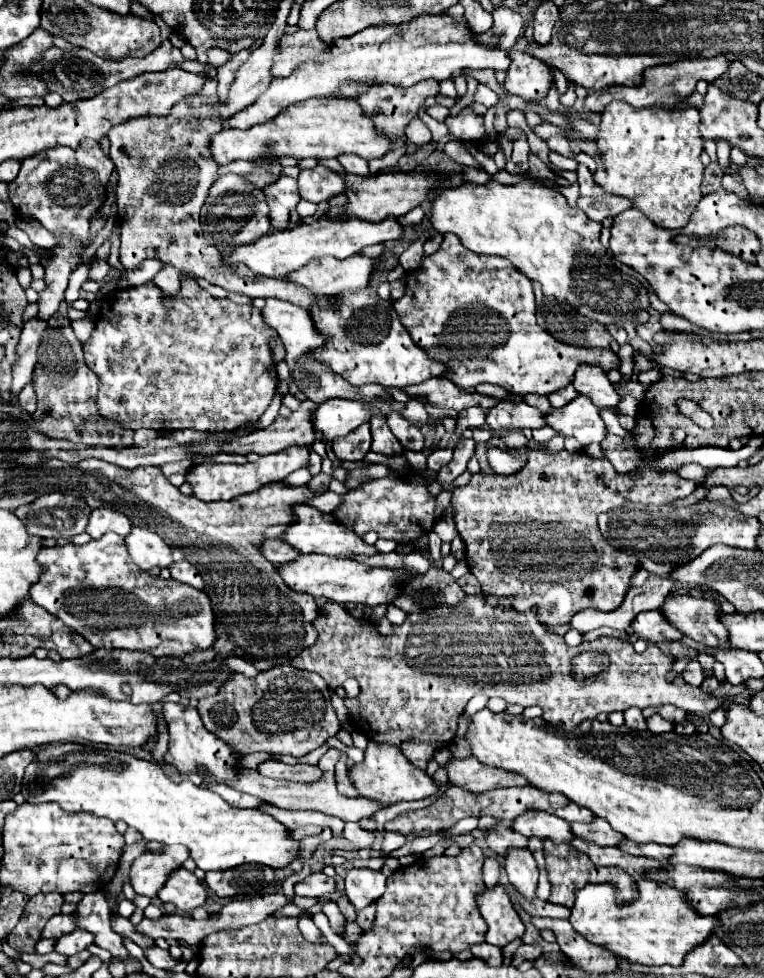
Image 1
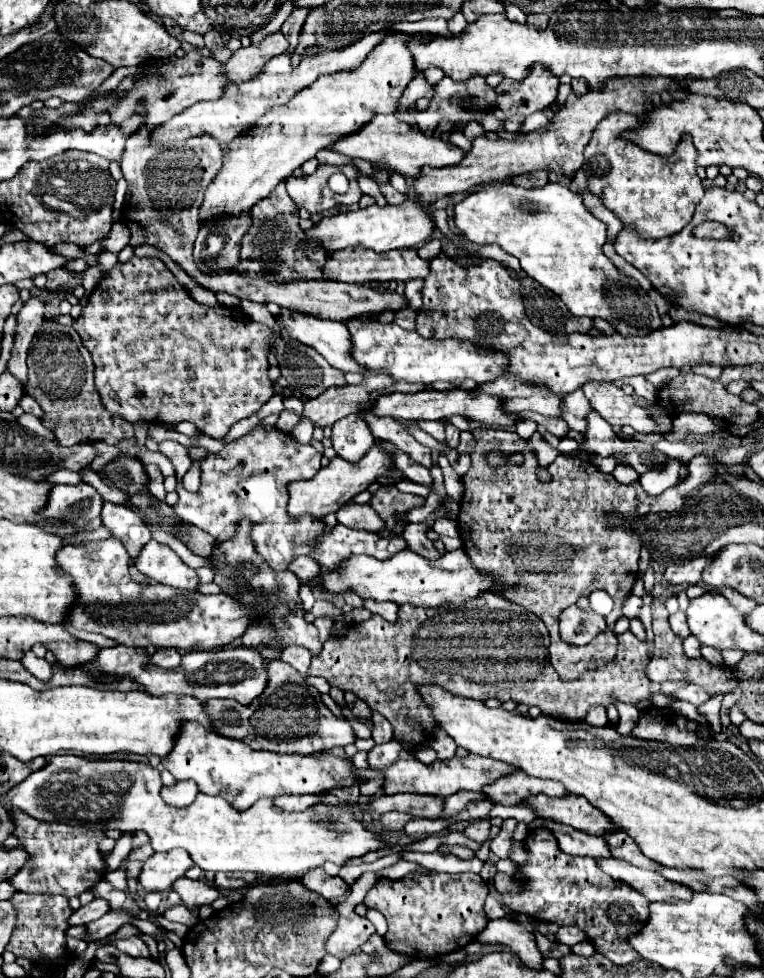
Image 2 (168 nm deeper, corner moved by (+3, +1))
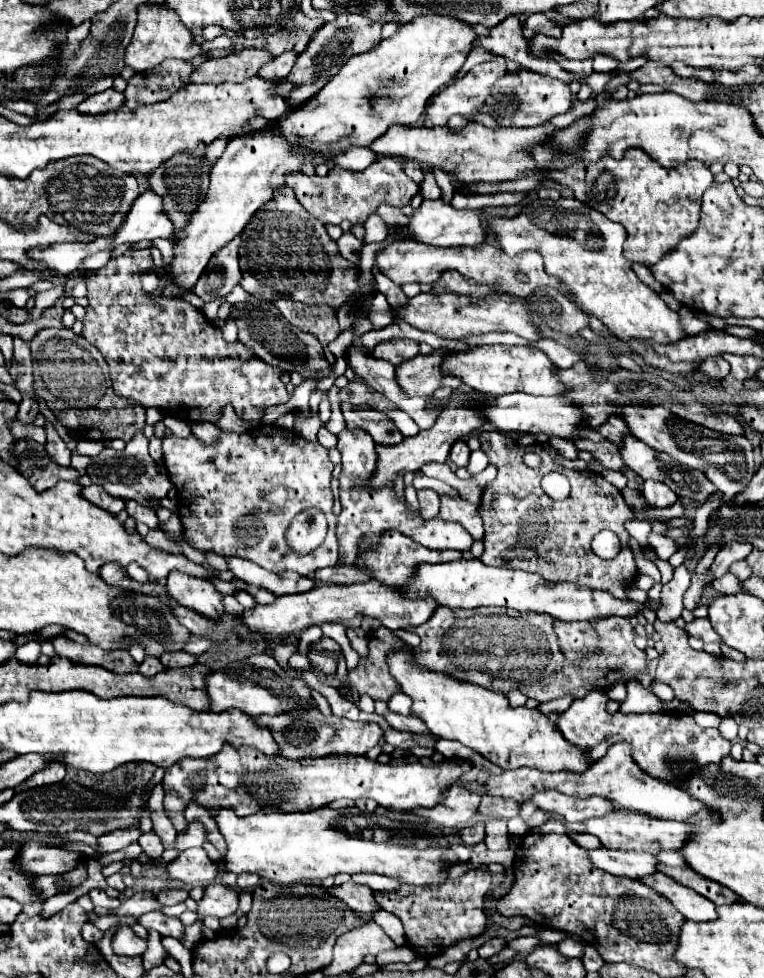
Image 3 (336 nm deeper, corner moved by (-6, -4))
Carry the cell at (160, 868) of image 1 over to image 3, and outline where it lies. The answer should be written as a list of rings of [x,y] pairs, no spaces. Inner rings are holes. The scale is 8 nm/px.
[[[193,847],[193,849],[183,851],[165,869],[167,869],[169,879],[207,885],[207,883],[213,883],[213,879],[217,877],[219,863],[213,861],[203,847]]]

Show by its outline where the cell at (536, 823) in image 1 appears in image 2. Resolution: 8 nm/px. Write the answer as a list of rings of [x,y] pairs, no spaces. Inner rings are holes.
[[[536,818],[528,824],[530,830],[536,828],[550,828],[550,832],[554,832],[560,850],[564,850],[566,854],[572,856],[590,856],[590,858],[606,858],[610,856],[610,850],[604,842],[604,838],[600,836],[586,836],[586,832],[578,832],[576,828],[570,828],[566,824],[558,824],[554,820],[544,820],[544,818]]]

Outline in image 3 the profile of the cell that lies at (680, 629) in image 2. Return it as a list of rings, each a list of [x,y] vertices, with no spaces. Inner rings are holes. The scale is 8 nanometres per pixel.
[[[695,619],[691,623],[685,625],[685,631],[697,639],[701,639],[703,643],[713,643],[713,641],[719,641],[719,635],[713,631],[711,623],[707,619]]]

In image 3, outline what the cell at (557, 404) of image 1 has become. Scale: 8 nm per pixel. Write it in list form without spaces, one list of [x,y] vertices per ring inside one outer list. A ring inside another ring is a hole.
[[[611,417],[607,423],[603,423],[599,429],[597,429],[603,437],[607,437],[609,441],[615,441],[617,445],[623,445],[623,433],[631,433],[629,429],[627,429],[627,423],[623,421],[623,419],[619,419],[619,417]]]

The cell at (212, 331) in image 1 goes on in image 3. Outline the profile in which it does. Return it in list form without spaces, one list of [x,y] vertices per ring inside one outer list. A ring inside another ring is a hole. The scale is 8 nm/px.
[[[131,249],[119,257],[113,257],[105,267],[87,271],[87,315],[83,319],[83,337],[95,345],[105,357],[117,395],[131,397],[145,407],[159,407],[167,415],[185,419],[187,423],[211,421],[221,415],[221,407],[231,403],[235,413],[245,421],[259,421],[263,417],[263,405],[279,405],[289,401],[289,393],[281,381],[281,369],[257,359],[251,349],[241,343],[227,343],[221,337],[221,329],[205,319],[205,315],[183,299],[151,299],[141,287],[141,273],[151,271],[153,257],[149,249]]]

